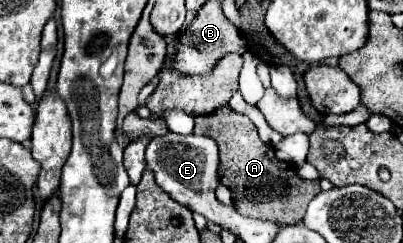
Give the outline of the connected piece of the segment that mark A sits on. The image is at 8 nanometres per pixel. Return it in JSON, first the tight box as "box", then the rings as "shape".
{"box":[193,105,321,225],"shape":[[[229,105],[217,109],[217,113],[195,117],[193,133],[207,135],[219,145],[219,181],[233,191],[235,209],[245,217],[267,217],[293,225],[303,219],[309,201],[321,191],[319,181],[303,181],[297,177],[295,165],[275,159],[273,147],[259,139],[257,127],[251,123],[251,119],[235,113]]]}

